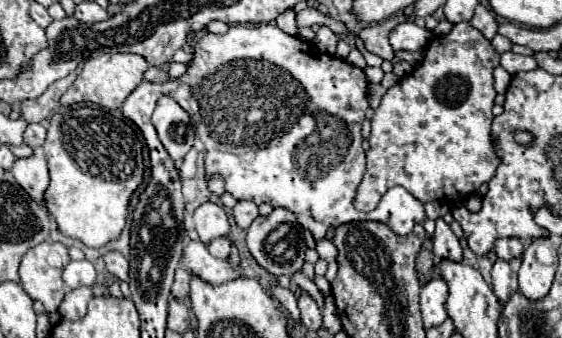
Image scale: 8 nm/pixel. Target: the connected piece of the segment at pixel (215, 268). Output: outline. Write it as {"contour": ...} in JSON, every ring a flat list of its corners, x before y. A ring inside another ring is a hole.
{"contour":[[189,241,183,249,183,269,211,285,221,285,235,279,239,273,239,253,233,247,229,261,217,261,201,241]]}

